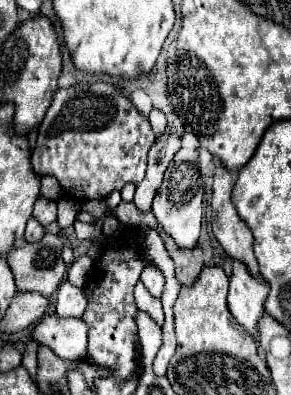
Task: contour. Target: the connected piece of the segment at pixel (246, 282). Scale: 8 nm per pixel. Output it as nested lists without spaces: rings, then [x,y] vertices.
[[[234,260],[232,266],[234,270],[230,276],[228,310],[240,326],[244,326],[256,336],[256,322],[264,314],[264,298],[268,296],[268,284],[252,276],[240,260]]]

